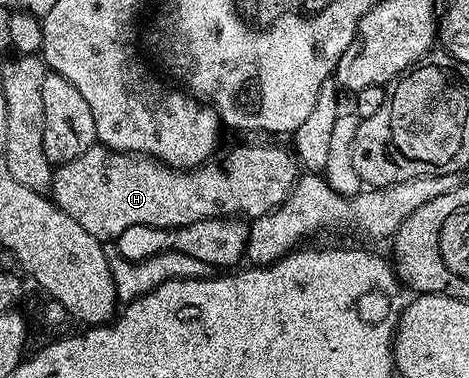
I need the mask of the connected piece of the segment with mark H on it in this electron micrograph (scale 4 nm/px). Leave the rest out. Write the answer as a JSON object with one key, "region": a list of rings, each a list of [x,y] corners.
{"region":[[[96,144],[81,152],[77,160],[61,162],[54,167],[49,194],[55,205],[73,216],[89,236],[100,240],[116,240],[133,224],[170,228],[210,218],[242,216],[254,220],[278,208],[289,196],[296,178],[300,177],[301,166],[296,155],[288,147],[287,150],[283,146],[235,146],[220,162],[205,162],[194,170],[172,170],[146,154],[124,154],[122,150],[108,150],[106,146]]]}

